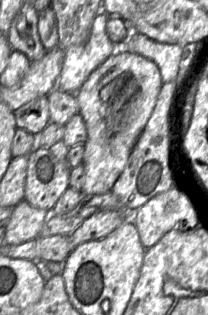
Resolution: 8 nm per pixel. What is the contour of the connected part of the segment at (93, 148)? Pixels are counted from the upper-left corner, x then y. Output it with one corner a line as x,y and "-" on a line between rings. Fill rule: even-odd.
116,51
90,74
76,93
79,114
87,129
82,162
84,194
99,195
112,190
154,110
162,84
155,62
133,52

